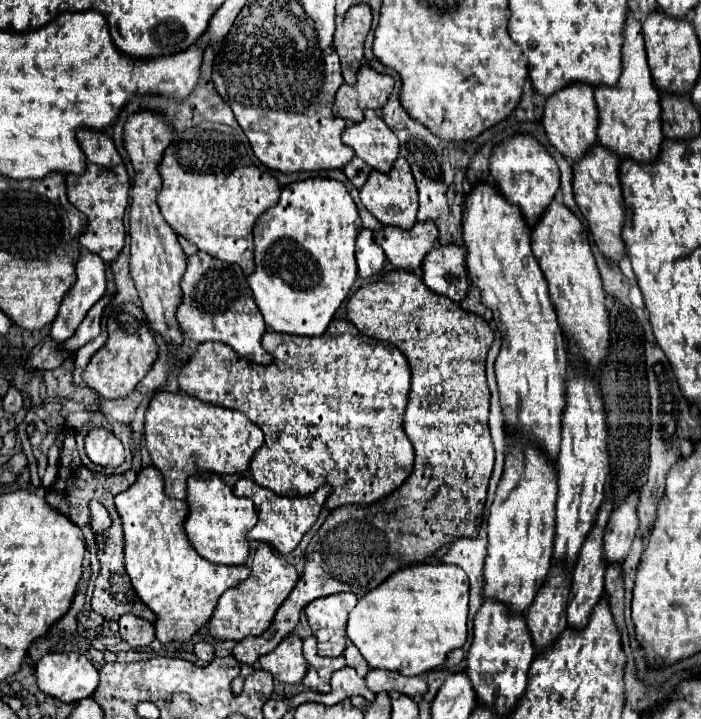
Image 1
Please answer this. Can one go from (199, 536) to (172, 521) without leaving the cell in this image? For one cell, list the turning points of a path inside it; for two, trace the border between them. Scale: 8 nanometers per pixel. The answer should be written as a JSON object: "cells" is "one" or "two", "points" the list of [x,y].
{"cells":"two","points":[[186,500],[188,516],[184,521],[183,530],[186,532],[186,537],[190,540],[190,545],[192,545],[194,551],[200,557],[210,562]]}

